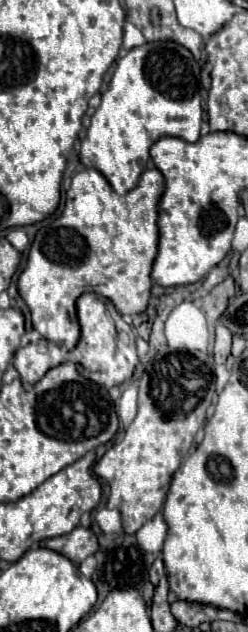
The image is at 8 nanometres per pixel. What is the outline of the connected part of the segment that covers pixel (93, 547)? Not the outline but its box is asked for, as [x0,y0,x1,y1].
[39,527,97,563]

